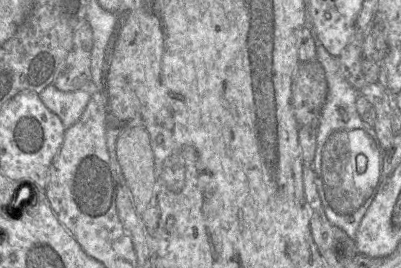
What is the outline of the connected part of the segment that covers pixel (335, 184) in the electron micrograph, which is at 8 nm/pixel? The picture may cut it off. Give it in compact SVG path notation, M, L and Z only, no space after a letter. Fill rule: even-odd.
M310 18L307 28L316 45L316 60L322 65L328 84L316 127L316 152L312 162L315 184L328 221L354 239L382 181L385 151L380 147L373 127L364 123L357 113L358 91L344 78L337 58L331 56L318 39Z

